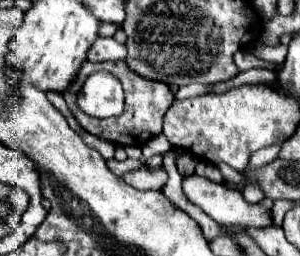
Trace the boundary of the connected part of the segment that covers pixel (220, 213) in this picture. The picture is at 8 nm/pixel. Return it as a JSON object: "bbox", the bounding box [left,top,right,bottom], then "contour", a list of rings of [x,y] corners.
{"bbox":[183,174,271,226],"contour":[[[191,174],[183,178],[183,192],[187,196],[189,202],[193,202],[195,206],[199,206],[207,216],[211,216],[215,222],[223,224],[223,226],[265,226],[267,222],[271,222],[271,210],[261,208],[259,204],[249,204],[243,194],[239,194],[239,190],[227,190],[227,186],[211,182],[209,178]]]}

